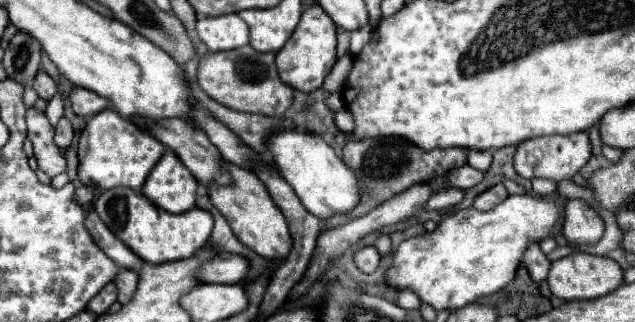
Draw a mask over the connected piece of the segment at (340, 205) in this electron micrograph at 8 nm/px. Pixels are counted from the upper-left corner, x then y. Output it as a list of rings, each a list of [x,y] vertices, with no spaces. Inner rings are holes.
[[[280,130],[268,140],[268,152],[284,180],[294,188],[296,196],[320,220],[328,220],[336,214],[352,212],[360,204],[360,186],[356,184],[356,174],[348,168],[334,150],[312,134],[300,134],[296,130]]]

